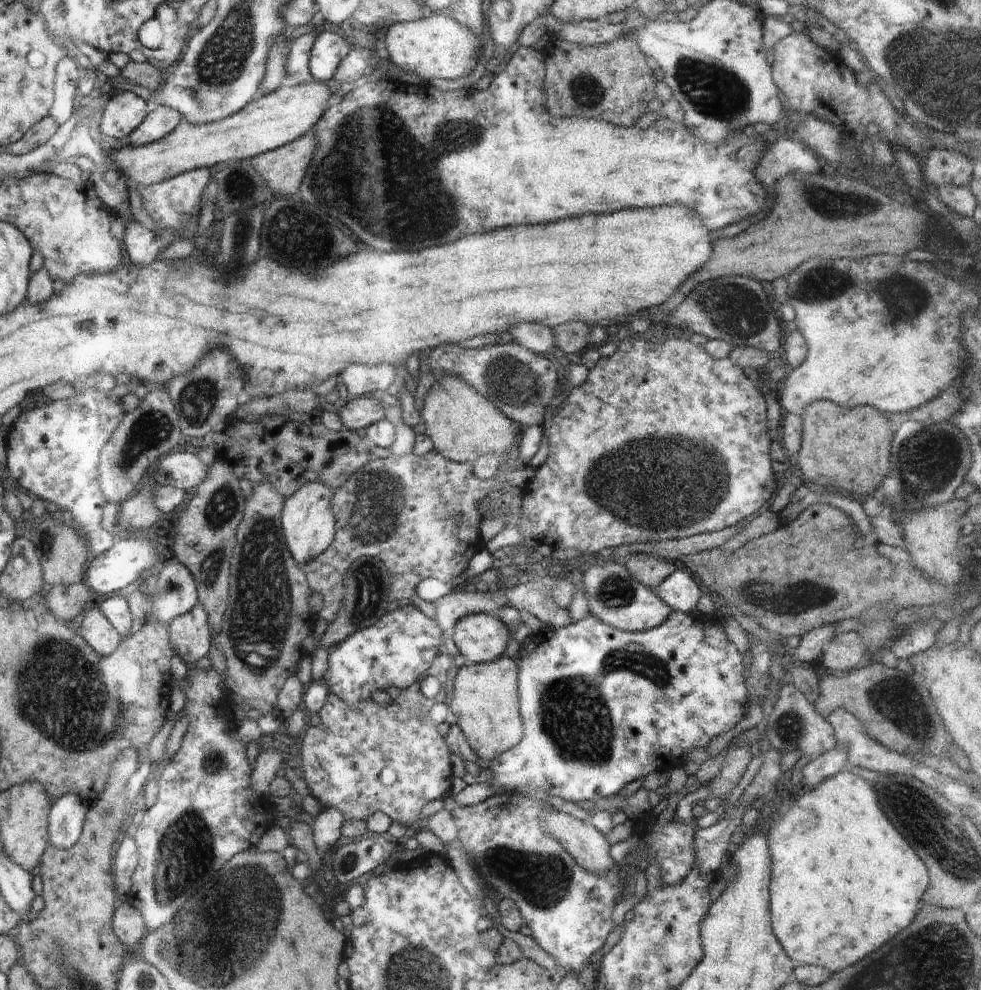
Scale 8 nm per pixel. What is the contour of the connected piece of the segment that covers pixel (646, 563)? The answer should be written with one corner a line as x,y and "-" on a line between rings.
640,553
630,555
625,565
632,578
653,589
662,584
679,566
673,561
660,560

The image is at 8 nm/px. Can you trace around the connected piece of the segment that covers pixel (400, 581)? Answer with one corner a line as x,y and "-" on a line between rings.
434,448
424,456
413,452
404,456
391,453
386,458
370,460
358,472
351,474
330,500
336,526
332,544
320,556
312,558
306,566
301,567
312,592
317,592
323,598
324,606
318,613
319,618
324,618
329,623
336,618
336,609
344,598
344,576
354,561
362,557
380,558
386,564
392,574
391,599
408,600
421,611
431,615
436,604
428,605
424,602
417,595
416,585
425,578
450,582
452,578
467,570
470,559
484,548
478,529
482,517
480,504
486,496
500,490
502,486
504,480
496,478
496,475
490,480
478,480
474,476
473,464
448,460

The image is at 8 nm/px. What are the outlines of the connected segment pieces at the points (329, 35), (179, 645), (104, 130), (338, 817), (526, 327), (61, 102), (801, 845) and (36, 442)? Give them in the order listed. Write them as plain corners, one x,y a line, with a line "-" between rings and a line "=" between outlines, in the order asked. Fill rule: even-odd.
322,30
310,51
309,68
316,81
334,78
338,64
352,50
350,41
342,35
=
198,603
190,612
168,624
170,642
185,664
201,665
205,661
213,635
208,628
208,614
=
128,91
110,93
97,127
102,137
111,137
122,143
146,117
143,98
=
328,808
322,810
315,819
312,824
315,846
318,852
325,852
328,855
328,850
342,835
341,826
345,818
336,808
=
526,322
526,324
518,324
512,330
508,330
513,340
528,348
537,354
551,355
556,346
554,342
554,332
548,326
542,324
534,324
534,322
=
67,54
58,62
53,80
54,98
49,115
62,126
74,112
74,99
78,95
79,69
75,57
=
842,770
793,799
794,804
782,818
770,820
767,829
772,860
772,930
794,962
822,966
835,973
860,962
872,950
878,950
914,920
920,896
928,886
928,870
894,826
886,822
876,802
870,781
=
95,386
87,388
86,392
80,392
76,388
74,394
64,400
54,400
54,402
49,400
48,404
42,404
33,410
21,411
10,427
6,439
8,474
22,488
26,488
33,498
39,497
58,504
59,507
66,508
72,514
74,526
84,531
90,559
104,554
116,544
116,540
112,540
112,536
100,526
102,506
106,502
100,482
100,448
108,444
117,426
121,424
122,418
125,418
125,413
120,400
110,398
108,394

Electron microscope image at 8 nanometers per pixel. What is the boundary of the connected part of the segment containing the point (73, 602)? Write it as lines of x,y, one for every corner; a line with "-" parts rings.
86,584
54,585
42,599
48,610
62,621
75,618
96,604
93,590
86,588

